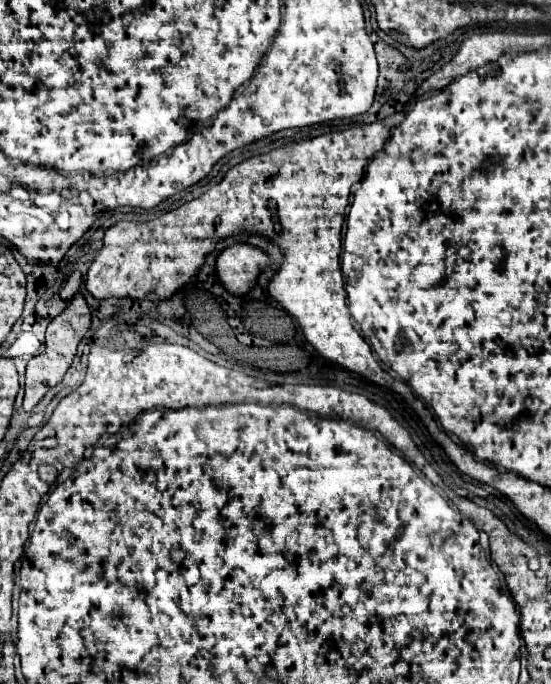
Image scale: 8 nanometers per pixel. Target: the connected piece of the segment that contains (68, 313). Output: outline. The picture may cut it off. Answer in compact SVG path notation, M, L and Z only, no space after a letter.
M81 294L73 296L73 300L69 302L69 306L65 308L65 312L61 312L57 318L51 320L51 324L47 326L47 340L45 340L45 352L29 358L27 362L27 376L25 376L25 400L23 400L23 410L31 412L39 400L45 396L45 392L53 386L57 386L65 372L69 370L73 356L77 352L77 344L81 342L81 338L85 336L87 328L91 324L91 312L89 306L85 302L85 298Z

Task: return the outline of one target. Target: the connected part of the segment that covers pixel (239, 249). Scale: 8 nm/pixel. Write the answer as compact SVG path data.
M235 242L219 252L215 274L223 288L233 296L247 296L257 284L259 274L267 268L269 254L247 242Z

